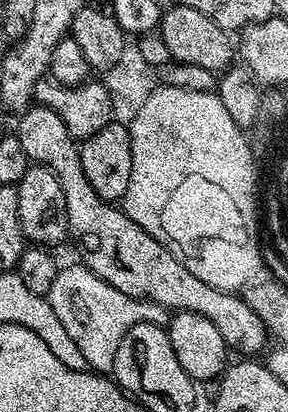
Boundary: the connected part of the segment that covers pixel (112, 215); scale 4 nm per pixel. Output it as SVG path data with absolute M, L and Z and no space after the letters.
M32 104L18 118L17 133L32 163L48 166L53 176L61 180L70 241L75 241L83 257L80 259L99 279L106 285L108 282L112 291L128 299L142 300L167 312L197 312L217 327L217 332L221 332L225 344L232 351L240 350L243 356L258 355L255 353L269 342L269 331L261 316L257 316L257 312L253 312L253 308L249 308L247 301L238 293L213 288L213 284L197 280L197 276L185 268L183 261L174 252L149 236L145 228L129 220L124 210L97 196L97 192L93 192L93 184L85 180L85 172L81 168L80 143L69 132L69 128L65 128L65 120L61 120L55 110Z

